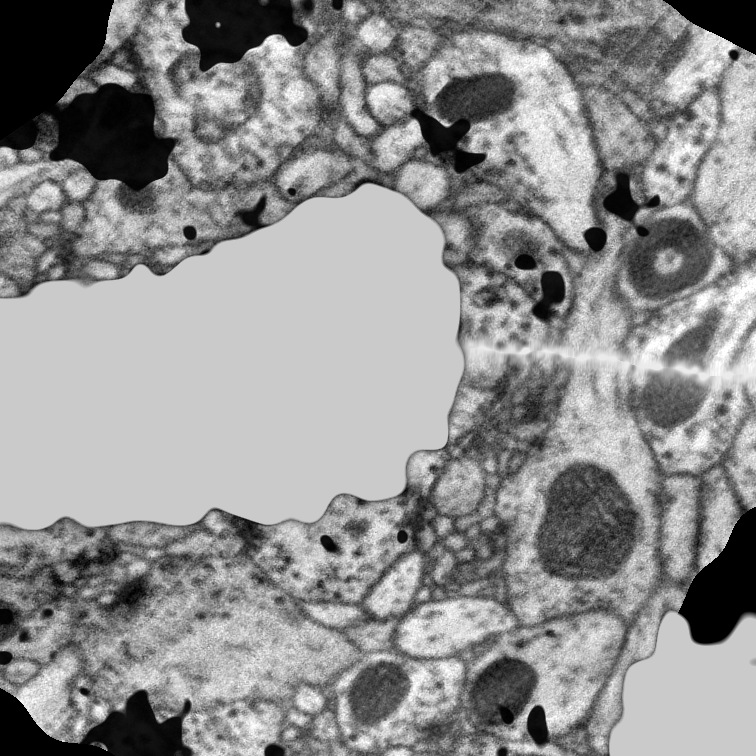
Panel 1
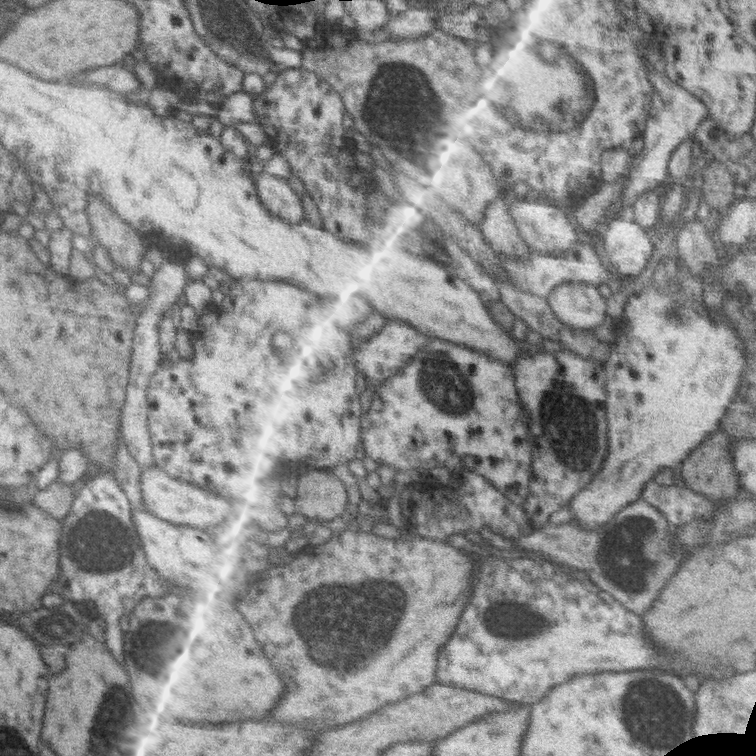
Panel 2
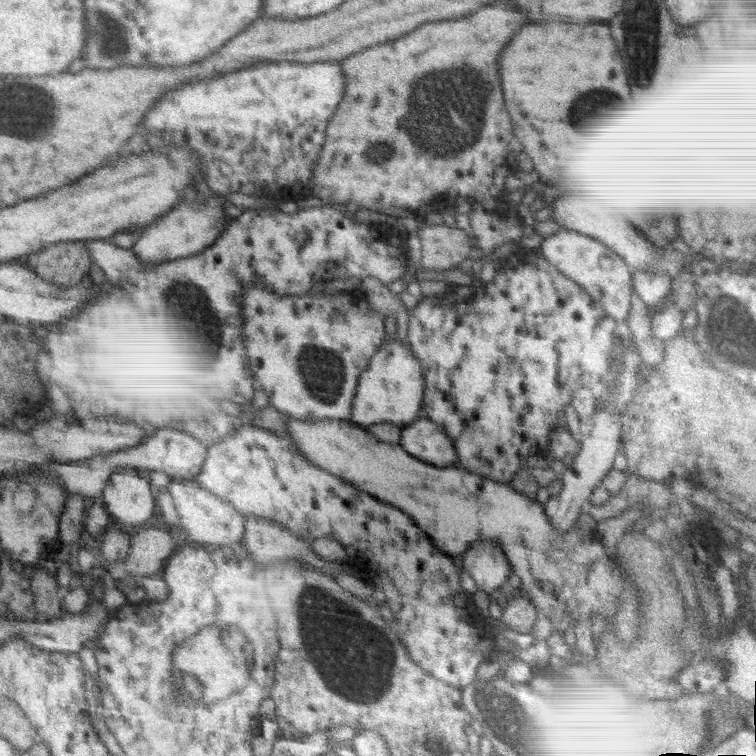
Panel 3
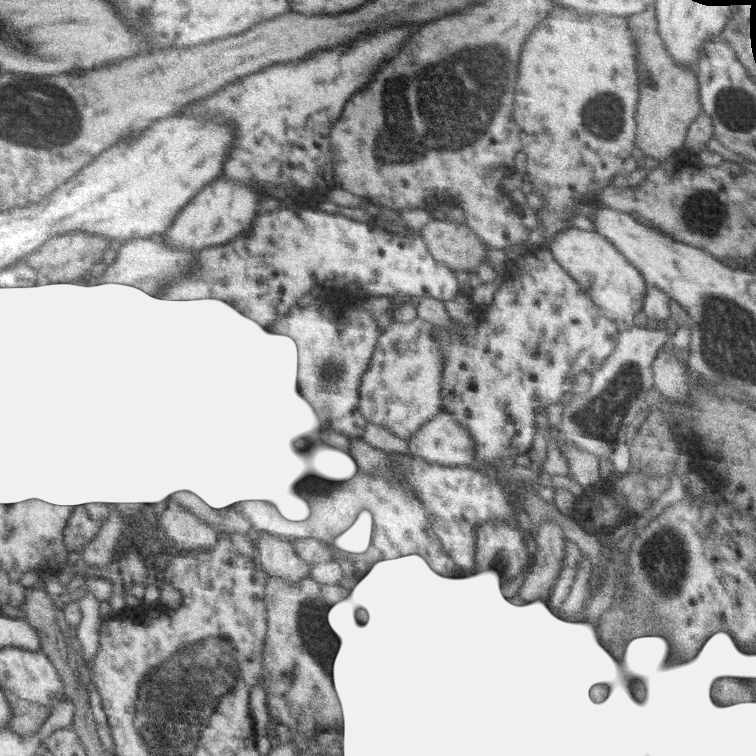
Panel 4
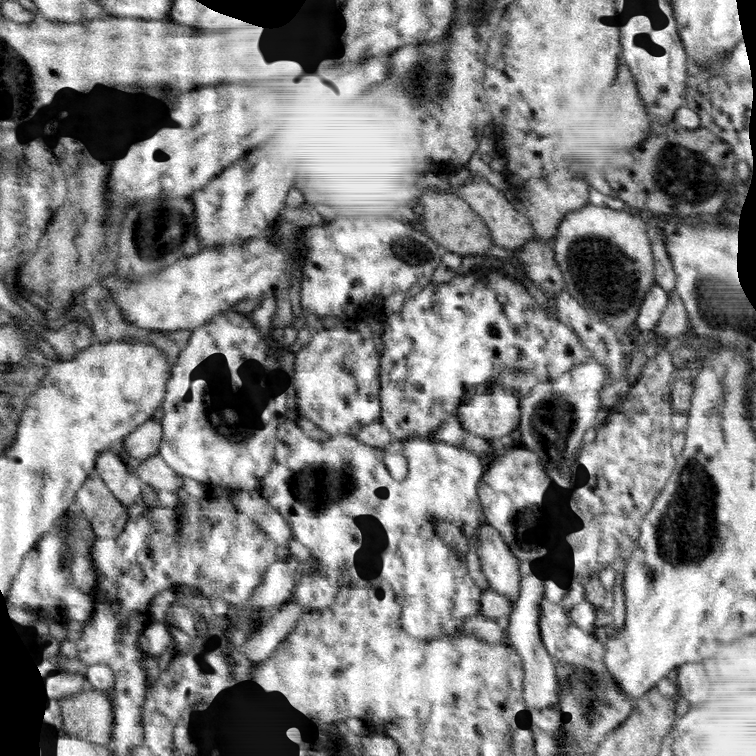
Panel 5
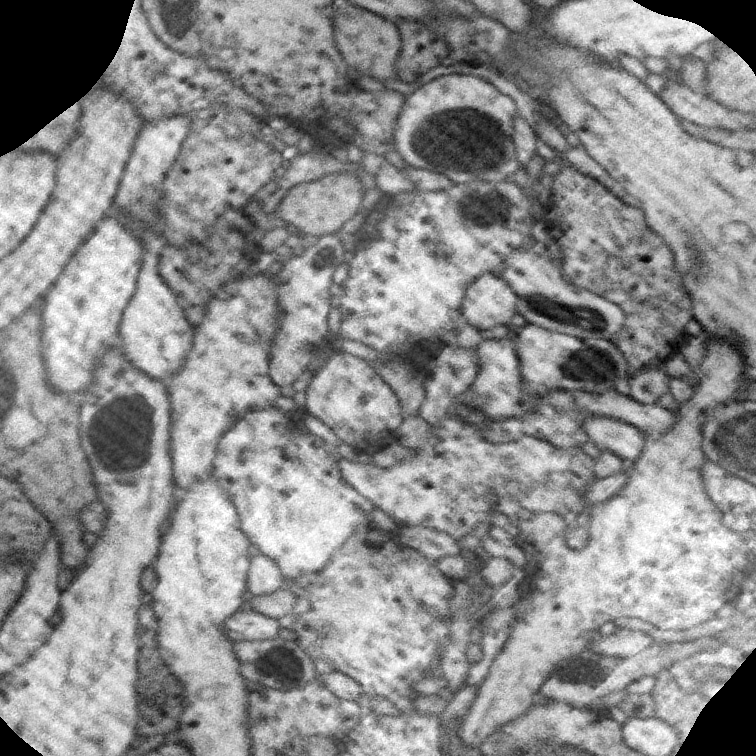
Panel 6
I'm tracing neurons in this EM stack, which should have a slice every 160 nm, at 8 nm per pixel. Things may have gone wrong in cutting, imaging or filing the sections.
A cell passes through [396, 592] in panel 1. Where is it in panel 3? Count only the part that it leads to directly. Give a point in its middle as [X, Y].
[605, 275]

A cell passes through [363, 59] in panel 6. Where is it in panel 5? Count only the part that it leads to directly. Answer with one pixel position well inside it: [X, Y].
[623, 123]

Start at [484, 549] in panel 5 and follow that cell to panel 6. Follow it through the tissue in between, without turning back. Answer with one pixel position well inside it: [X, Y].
[609, 434]

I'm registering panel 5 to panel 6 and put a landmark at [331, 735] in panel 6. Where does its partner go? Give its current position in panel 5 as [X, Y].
[87, 591]

